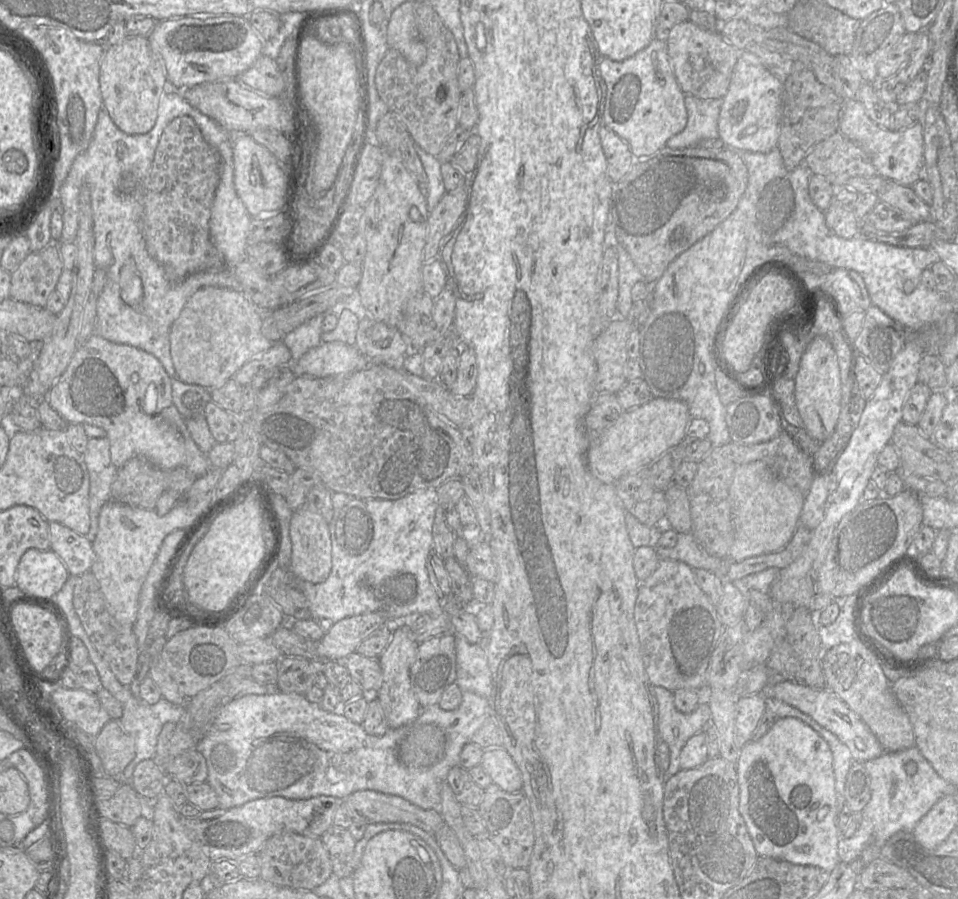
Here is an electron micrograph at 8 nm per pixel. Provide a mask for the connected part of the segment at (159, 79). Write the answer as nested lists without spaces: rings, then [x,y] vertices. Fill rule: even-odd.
[[[127,37],[123,42],[106,46],[100,65],[99,84],[103,108],[114,124],[124,133],[130,135],[148,133],[155,125],[160,97],[168,79],[161,61],[154,55],[147,37]]]

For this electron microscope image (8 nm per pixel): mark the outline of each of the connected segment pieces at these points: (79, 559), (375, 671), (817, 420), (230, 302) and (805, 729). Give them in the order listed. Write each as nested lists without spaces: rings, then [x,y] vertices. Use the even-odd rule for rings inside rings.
[[[50,522],[49,537],[50,550],[60,557],[70,576],[80,576],[90,569],[95,553],[85,535],[58,522]]]
[[[355,652],[342,663],[366,694],[374,694],[380,689],[382,671],[378,659],[370,659]]]
[[[815,337],[804,351],[795,376],[794,396],[809,435],[818,442],[829,438],[841,412],[842,382],[838,358],[827,337]]]
[[[205,286],[198,289],[185,303],[169,332],[170,354],[175,376],[187,384],[215,389],[247,362],[266,352],[272,346],[262,332],[264,313],[241,290]]]
[[[794,717],[777,719],[769,731],[757,741],[752,741],[742,747],[740,757],[735,764],[739,784],[739,810],[745,821],[748,833],[753,841],[756,852],[760,857],[770,857],[796,865],[819,867],[832,872],[840,863],[838,843],[842,838],[838,826],[839,813],[838,793],[833,768],[833,754],[827,741],[811,726]]]

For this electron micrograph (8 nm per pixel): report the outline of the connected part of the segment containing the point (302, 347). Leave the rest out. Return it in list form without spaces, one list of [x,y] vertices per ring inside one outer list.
[[[326,313],[312,317],[283,337],[281,342],[291,352],[292,361],[290,364],[298,361],[306,352],[322,343],[322,325]]]

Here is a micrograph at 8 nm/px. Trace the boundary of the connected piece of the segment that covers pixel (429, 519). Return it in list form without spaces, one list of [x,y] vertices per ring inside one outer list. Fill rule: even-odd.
[[[435,488],[415,491],[399,499],[362,499],[372,517],[372,540],[365,552],[351,555],[341,548],[334,536],[332,540],[332,568],[328,578],[322,583],[296,581],[296,587],[309,602],[311,618],[314,620],[341,619],[370,612],[383,612],[389,619],[408,615],[440,613],[443,600],[438,597],[430,583],[426,562],[433,551],[433,523],[439,505]]]

